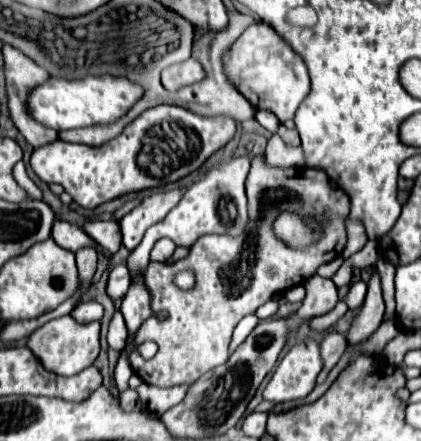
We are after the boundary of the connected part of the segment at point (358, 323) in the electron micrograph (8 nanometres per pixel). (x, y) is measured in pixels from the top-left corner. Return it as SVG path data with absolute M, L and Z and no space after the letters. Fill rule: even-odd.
M375 271L369 281L369 291L367 291L365 303L347 331L347 341L351 345L367 341L379 329L379 325L383 321L383 313L385 313L385 305L383 305L383 297L381 297L381 283L379 283L379 275Z

